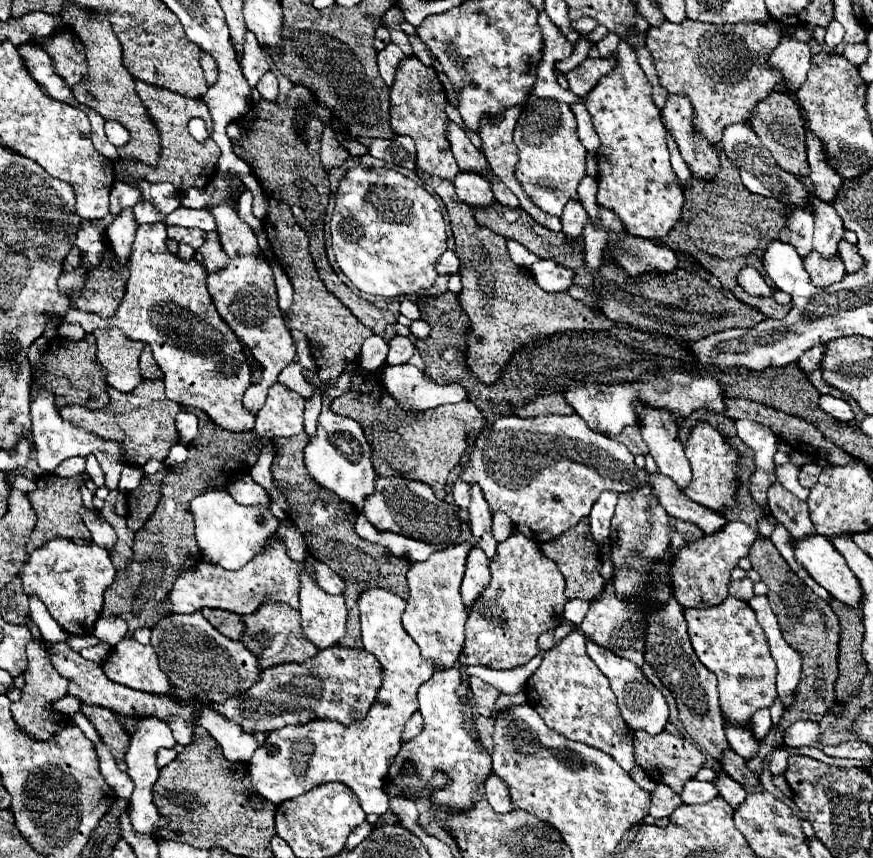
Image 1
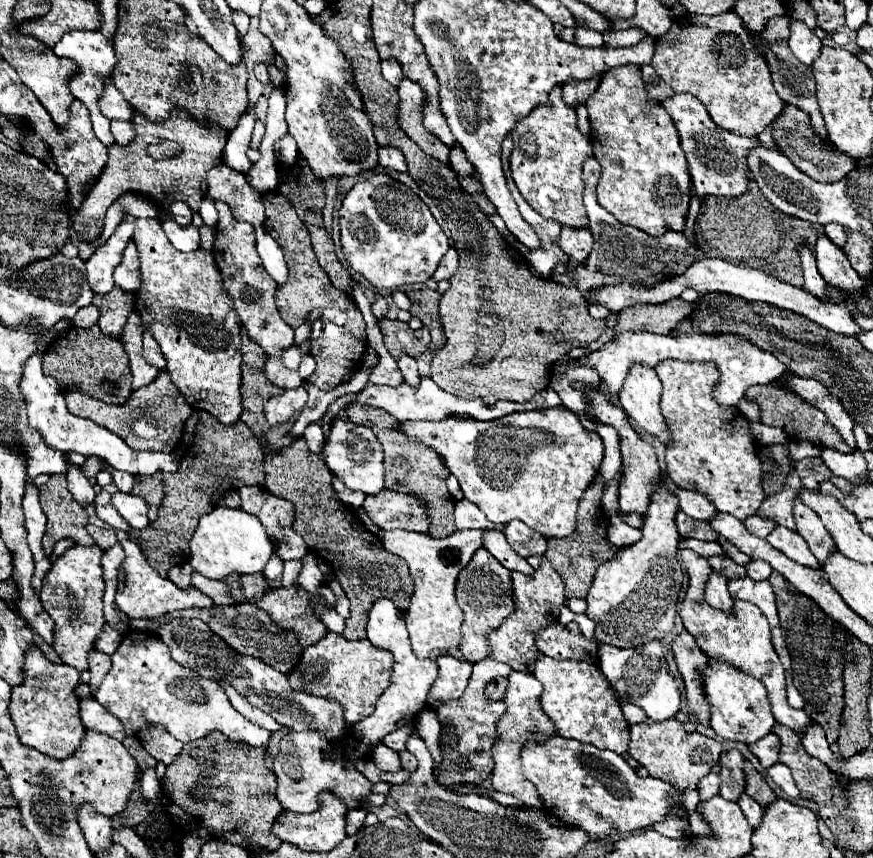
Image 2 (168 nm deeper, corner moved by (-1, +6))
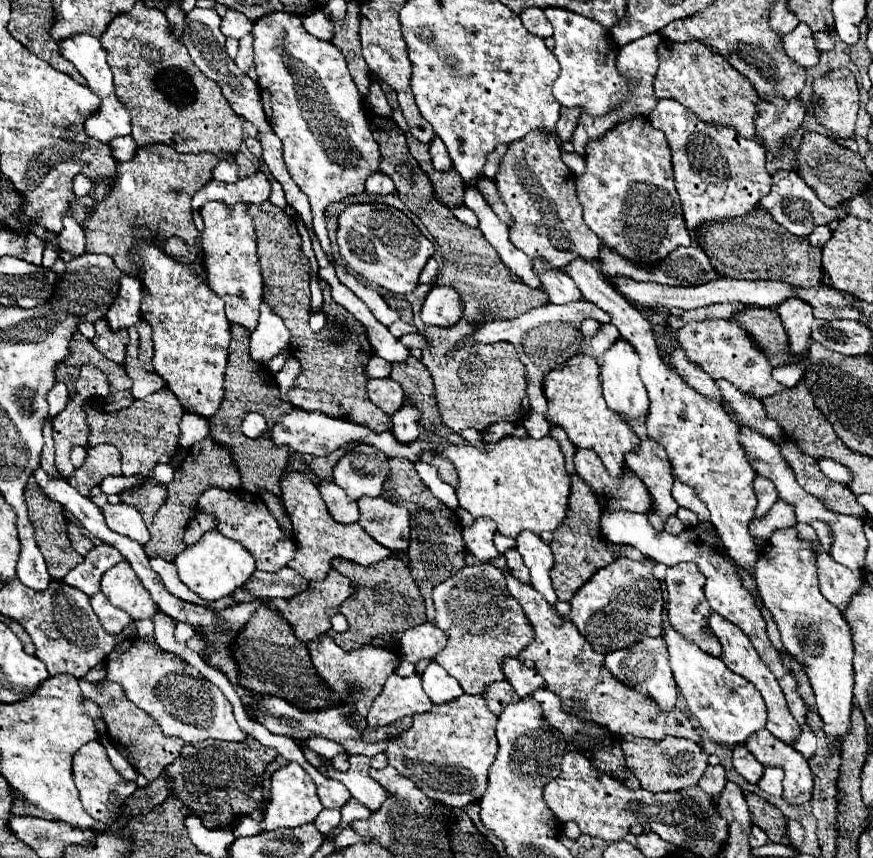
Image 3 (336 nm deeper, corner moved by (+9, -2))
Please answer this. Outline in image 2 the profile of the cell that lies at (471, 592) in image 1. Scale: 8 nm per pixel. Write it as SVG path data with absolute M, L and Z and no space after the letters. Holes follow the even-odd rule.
M486 548L476 550L468 566L458 574L456 580L456 602L464 612L464 622L462 622L462 638L458 644L458 650L464 654L468 662L480 662L490 656L490 646L488 646L488 634L504 622L514 610L514 598L512 598L512 578L510 570L504 568Z

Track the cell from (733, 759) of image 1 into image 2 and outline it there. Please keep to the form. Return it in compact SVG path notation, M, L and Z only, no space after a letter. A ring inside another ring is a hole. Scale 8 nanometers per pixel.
M746 764L746 782L746 794L760 802L760 806L768 806L768 802L774 802L778 798L776 792L766 784L766 780L756 772L752 764Z

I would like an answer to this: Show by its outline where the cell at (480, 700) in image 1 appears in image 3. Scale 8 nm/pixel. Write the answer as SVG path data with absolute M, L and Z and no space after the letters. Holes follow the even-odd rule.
M500 680L500 682L494 682L492 686L486 686L486 690L482 692L482 698L486 700L490 712L494 712L498 716L498 714L502 714L506 704L518 702L520 696L514 694L514 688L506 680Z

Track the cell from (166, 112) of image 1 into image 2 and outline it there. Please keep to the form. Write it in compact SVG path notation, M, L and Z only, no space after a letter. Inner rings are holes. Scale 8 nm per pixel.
M176 108L168 122L152 124L142 114L134 114L132 124L136 128L134 142L130 142L128 146L112 144L108 148L108 162L102 170L102 176L98 178L94 190L86 196L84 204L72 218L76 236L82 242L94 242L100 238L100 234L104 230L104 214L106 214L108 206L124 192L134 192L134 194L146 198L160 212L170 212L170 204L176 200L188 204L192 212L198 212L198 206L208 192L206 172L214 166L222 164L222 148L226 146L228 132L200 126L182 108ZM162 140L178 142L182 146L182 154L168 158L168 160L152 160L148 156L146 148L148 148L148 144L156 144Z

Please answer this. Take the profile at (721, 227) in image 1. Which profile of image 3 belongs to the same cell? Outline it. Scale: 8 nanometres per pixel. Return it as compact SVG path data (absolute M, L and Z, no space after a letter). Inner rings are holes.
M754 208L732 220L706 222L694 230L694 240L720 276L742 280L778 280L802 288L814 288L820 284L822 252L814 248L808 238L794 236L784 230L762 208Z

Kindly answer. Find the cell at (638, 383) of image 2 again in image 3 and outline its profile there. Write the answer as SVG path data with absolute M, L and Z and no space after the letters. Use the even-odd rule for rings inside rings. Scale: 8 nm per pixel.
M620 338L604 356L602 356L602 388L604 388L604 398L606 398L606 404L626 416L626 418L644 418L648 414L648 392L638 376L638 354L636 350L624 340Z

